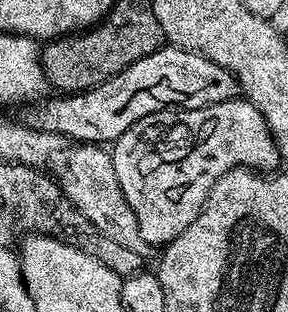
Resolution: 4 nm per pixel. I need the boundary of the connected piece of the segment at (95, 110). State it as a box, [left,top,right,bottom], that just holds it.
[26,44,241,143]

